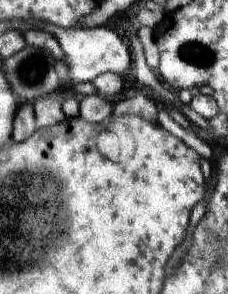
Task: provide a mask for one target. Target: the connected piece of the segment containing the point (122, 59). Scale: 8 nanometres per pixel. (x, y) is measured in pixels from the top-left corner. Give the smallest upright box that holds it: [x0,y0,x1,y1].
[39,23,132,85]

